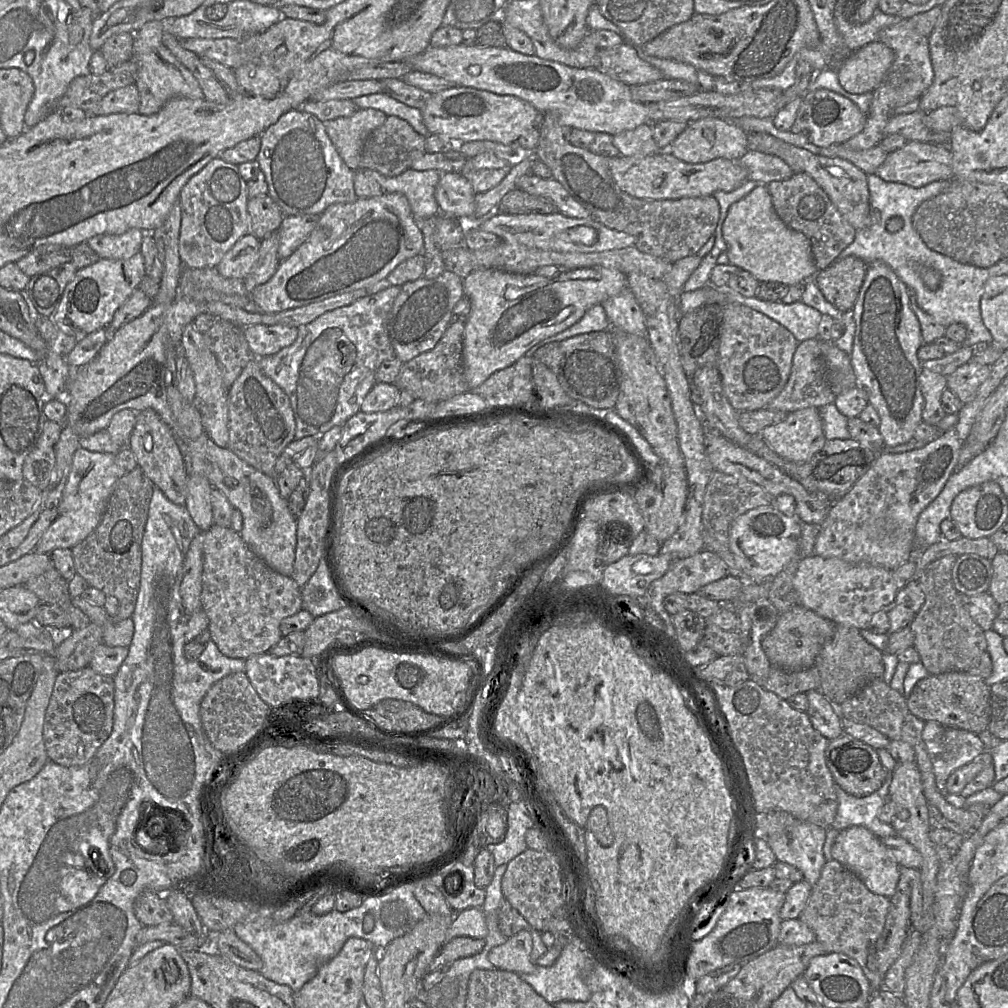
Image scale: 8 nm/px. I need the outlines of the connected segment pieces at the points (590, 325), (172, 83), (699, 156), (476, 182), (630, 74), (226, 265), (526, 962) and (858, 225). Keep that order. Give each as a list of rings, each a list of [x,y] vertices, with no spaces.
[[[601,304],[594,305],[586,311],[578,322],[555,335],[539,341],[525,353],[525,356],[533,356],[537,350],[537,346],[541,347],[547,343],[564,340],[578,334],[609,330],[610,327],[611,325],[607,318],[605,309],[601,306]]]
[[[153,20],[144,24],[134,33],[132,58],[138,66],[135,85],[140,95],[138,113],[142,115],[157,113],[174,97],[182,96],[192,99],[204,98],[203,91],[197,79],[164,46],[162,42],[164,27],[164,21]]]
[[[708,117],[689,122],[687,128],[677,136],[667,150],[681,161],[699,164],[717,158],[739,160],[749,151],[749,148],[747,134],[736,123]]]
[[[486,152],[468,159],[460,173],[471,183],[477,194],[497,186],[512,166],[513,160]]]
[[[624,41],[611,48],[601,48],[599,59],[599,65],[596,69],[629,86],[647,84],[664,78],[660,70],[639,57],[636,47],[629,42]]]
[[[251,233],[241,237],[217,264],[220,275],[225,278],[244,279],[257,261],[260,242]]]
[[[521,930],[502,945],[493,947],[488,959],[497,969],[529,974],[536,970],[536,963],[530,960],[531,951],[531,933],[528,930]]]
[[[778,139],[769,148],[768,154],[784,160],[794,173],[800,173],[800,171],[810,173],[810,176],[824,190],[841,215],[856,230],[866,228],[872,223],[868,175],[851,162],[841,158],[820,156]]]

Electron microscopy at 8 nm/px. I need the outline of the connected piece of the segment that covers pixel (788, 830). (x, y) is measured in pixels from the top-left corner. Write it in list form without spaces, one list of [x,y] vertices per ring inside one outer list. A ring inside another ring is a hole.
[[[794,819],[784,830],[768,836],[767,844],[777,861],[796,867],[811,886],[818,881],[826,863],[823,845],[828,828]]]

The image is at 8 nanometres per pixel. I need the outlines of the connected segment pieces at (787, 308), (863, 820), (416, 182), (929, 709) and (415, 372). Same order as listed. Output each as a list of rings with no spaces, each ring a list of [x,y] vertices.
[[[728,286],[716,289],[722,291],[731,302],[746,305],[776,321],[790,331],[798,342],[818,337],[822,314],[800,300],[791,304],[768,302],[756,296],[745,297]]]
[[[887,771],[886,780],[877,791],[865,797],[855,797],[847,793],[846,791],[843,791],[839,787],[839,785],[837,785],[834,781],[834,789],[837,795],[838,808],[831,827],[838,831],[841,831],[850,826],[863,826],[870,830],[879,839],[897,835],[891,823],[881,822],[878,818],[879,810],[885,804],[885,802],[888,801],[888,792],[890,784],[891,771]]]
[[[409,168],[397,176],[387,177],[376,170],[359,170],[376,180],[384,192],[403,194],[418,221],[441,213],[435,199],[435,189],[443,172],[435,169],[420,171]]]
[[[957,671],[928,675],[914,686],[907,697],[907,706],[912,714],[924,722],[935,721],[980,736],[988,734],[991,714],[990,687],[978,676]]]
[[[465,321],[451,322],[436,346],[403,363],[394,384],[407,390],[416,399],[437,403],[470,391],[463,368],[463,337]]]

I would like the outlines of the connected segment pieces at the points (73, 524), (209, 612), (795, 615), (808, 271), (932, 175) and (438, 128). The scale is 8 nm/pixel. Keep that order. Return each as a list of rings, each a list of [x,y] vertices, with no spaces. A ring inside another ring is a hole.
[[[78,447],[73,454],[57,516],[33,552],[49,554],[55,549],[72,549],[85,540],[99,525],[118,479],[114,454],[93,452]]]
[[[213,524],[209,530],[200,533],[203,551],[201,609],[208,618],[207,629],[211,639],[219,651],[229,658],[247,659],[268,652],[283,637],[280,631],[281,621],[302,609],[301,587],[291,576],[271,569],[232,528]]]
[[[801,605],[781,613],[774,628],[764,637],[762,649],[772,666],[800,670],[814,665],[823,645],[835,634],[836,624]]]
[[[765,185],[757,186],[730,206],[722,234],[729,263],[749,272],[760,283],[779,282],[791,286],[814,279],[818,273],[810,240],[780,219]]]
[[[907,142],[901,149],[889,153],[875,174],[887,182],[901,183],[913,188],[921,188],[934,181],[951,180],[952,152],[947,145]]]
[[[463,86],[431,94],[420,111],[429,134],[445,136],[455,143],[474,141],[516,143],[522,134],[539,127],[543,117],[543,114],[530,103],[517,97]]]

